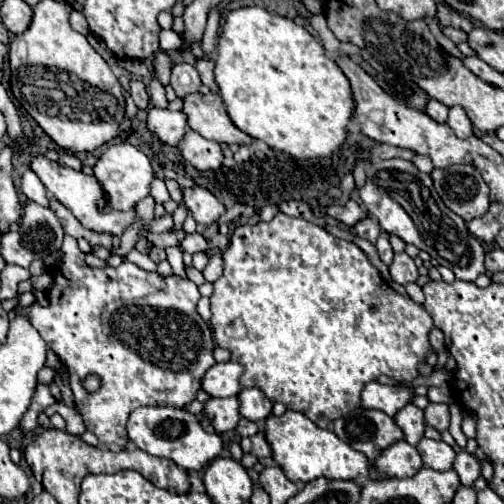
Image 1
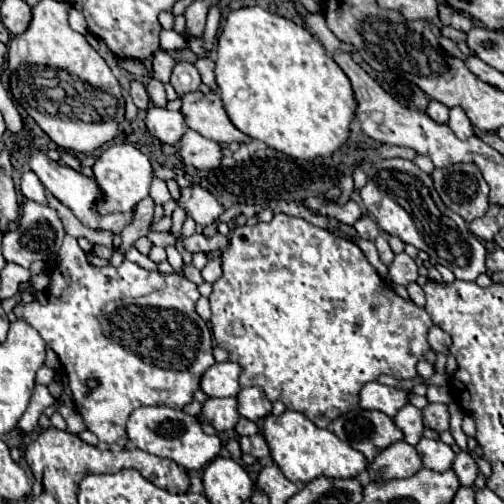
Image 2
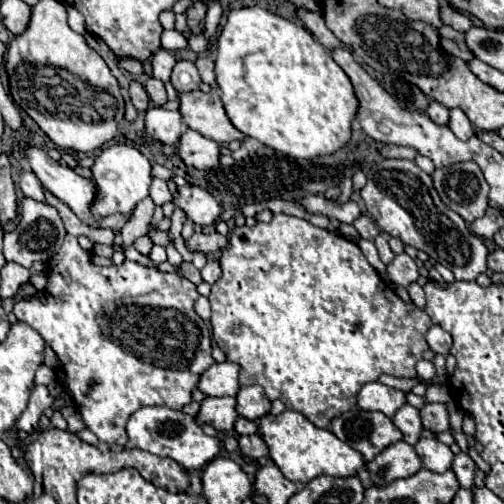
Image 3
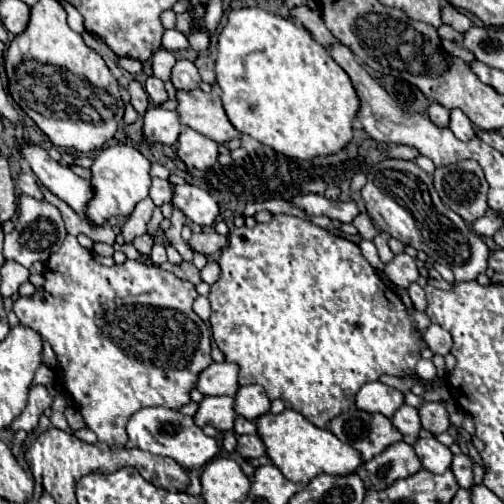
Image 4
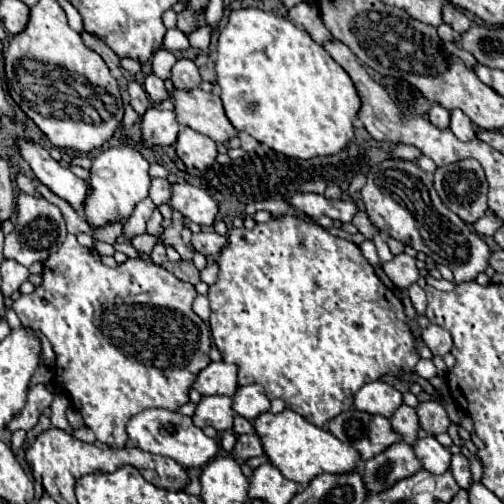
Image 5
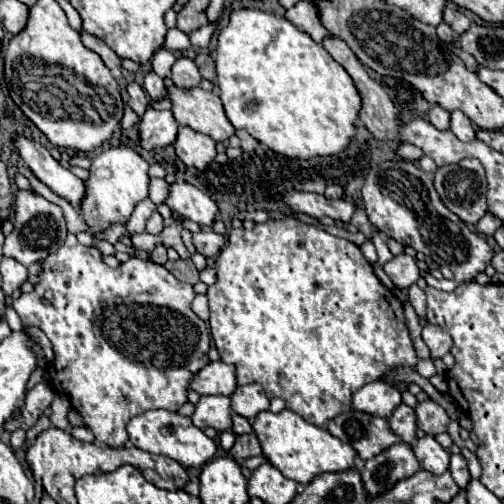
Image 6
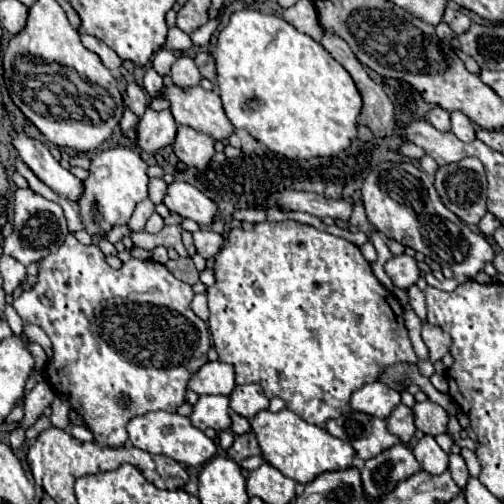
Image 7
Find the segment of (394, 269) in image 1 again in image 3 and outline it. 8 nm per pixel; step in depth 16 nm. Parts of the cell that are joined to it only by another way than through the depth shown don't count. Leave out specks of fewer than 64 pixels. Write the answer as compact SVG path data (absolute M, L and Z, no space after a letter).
M406 252L396 254L394 260L392 260L392 264L388 264L386 270L388 270L388 278L394 284L404 286L404 288L408 284L412 284L412 282L418 280L418 266L416 266L416 262Z

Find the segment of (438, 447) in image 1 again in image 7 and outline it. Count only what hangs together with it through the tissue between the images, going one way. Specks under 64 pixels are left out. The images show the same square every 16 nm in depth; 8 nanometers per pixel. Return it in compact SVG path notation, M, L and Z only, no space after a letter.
M424 436L416 442L414 456L426 472L440 474L448 468L448 454L438 446L438 442L432 436Z

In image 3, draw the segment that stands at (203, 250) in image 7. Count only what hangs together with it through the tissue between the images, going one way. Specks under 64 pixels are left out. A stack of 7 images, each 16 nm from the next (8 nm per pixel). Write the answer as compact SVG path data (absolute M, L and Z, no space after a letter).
M192 234L186 242L186 248L190 252L202 252L202 254L214 254L218 250L224 250L228 246L228 238L222 234Z

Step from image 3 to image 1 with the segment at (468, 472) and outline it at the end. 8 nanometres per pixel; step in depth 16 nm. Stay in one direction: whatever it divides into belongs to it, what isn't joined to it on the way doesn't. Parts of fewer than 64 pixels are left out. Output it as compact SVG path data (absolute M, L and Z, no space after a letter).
M462 450L454 460L454 470L458 472L462 484L472 486L480 476L480 460L474 454Z

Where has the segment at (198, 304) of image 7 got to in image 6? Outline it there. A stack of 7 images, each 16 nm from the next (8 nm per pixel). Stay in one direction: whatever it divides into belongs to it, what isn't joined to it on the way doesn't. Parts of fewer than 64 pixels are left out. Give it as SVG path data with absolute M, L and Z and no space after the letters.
M198 294L194 298L194 302L192 302L192 310L206 322L208 320L208 314L210 314L210 310L208 310L208 298L202 296L202 294Z

